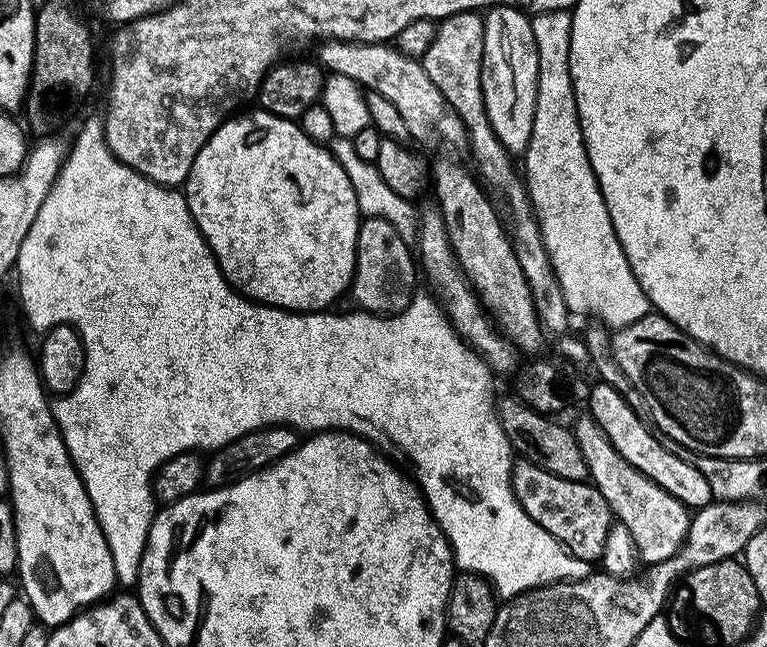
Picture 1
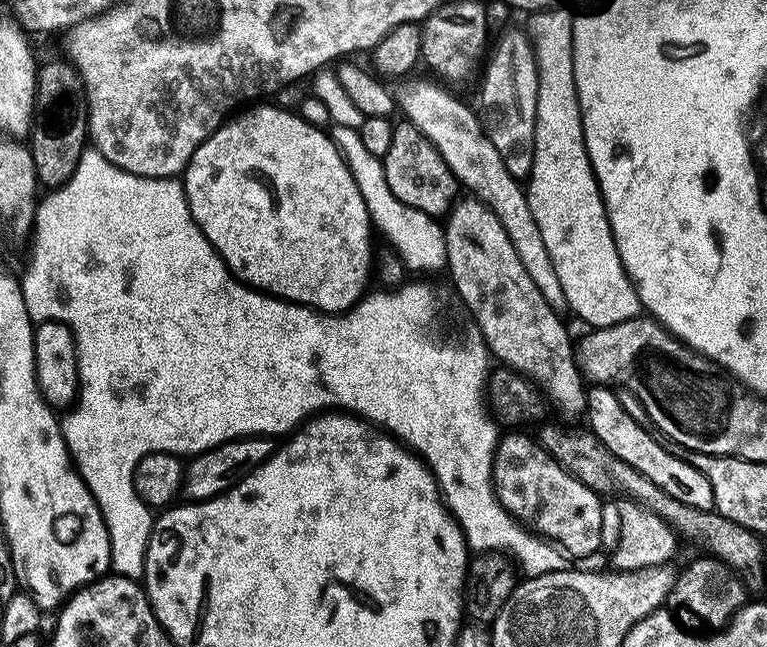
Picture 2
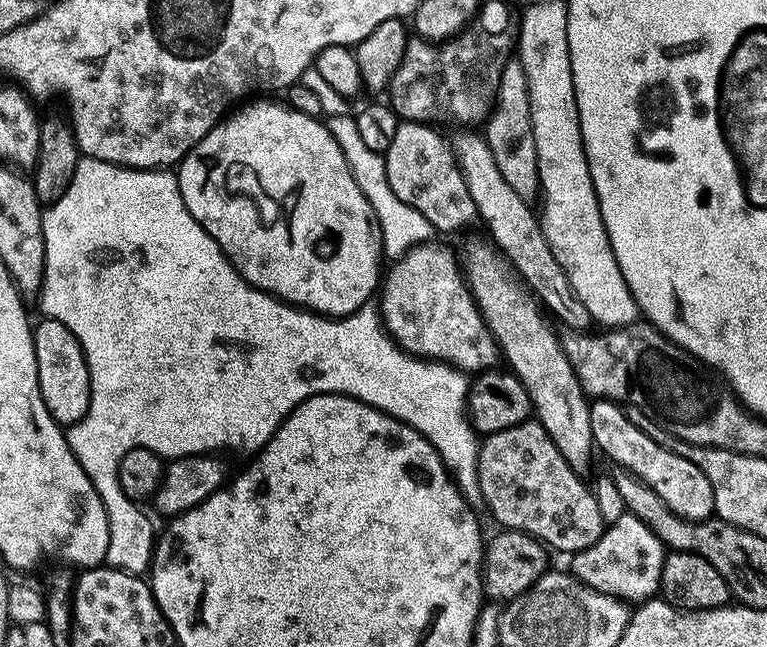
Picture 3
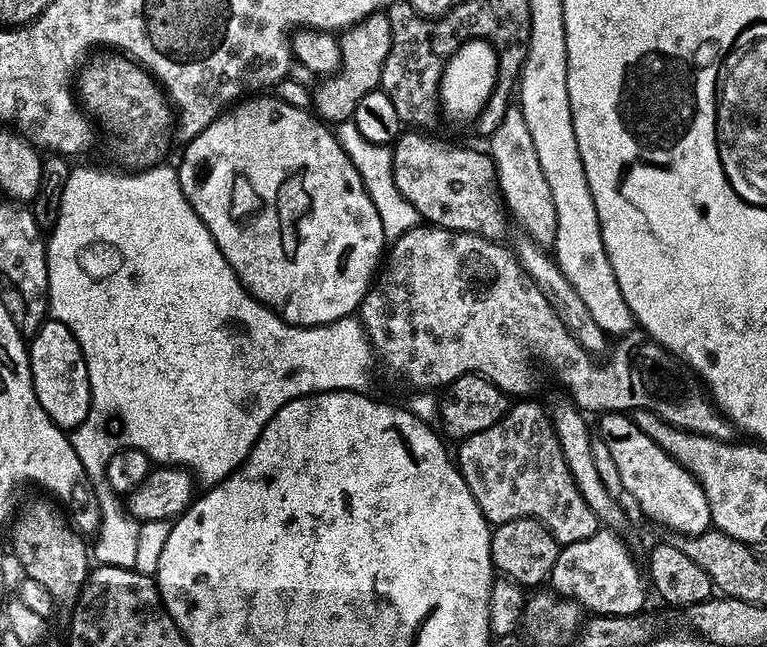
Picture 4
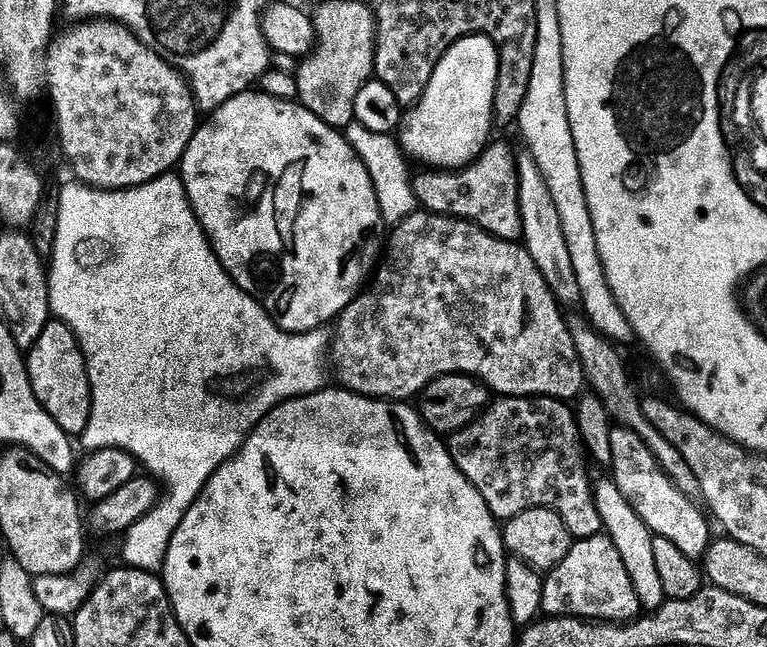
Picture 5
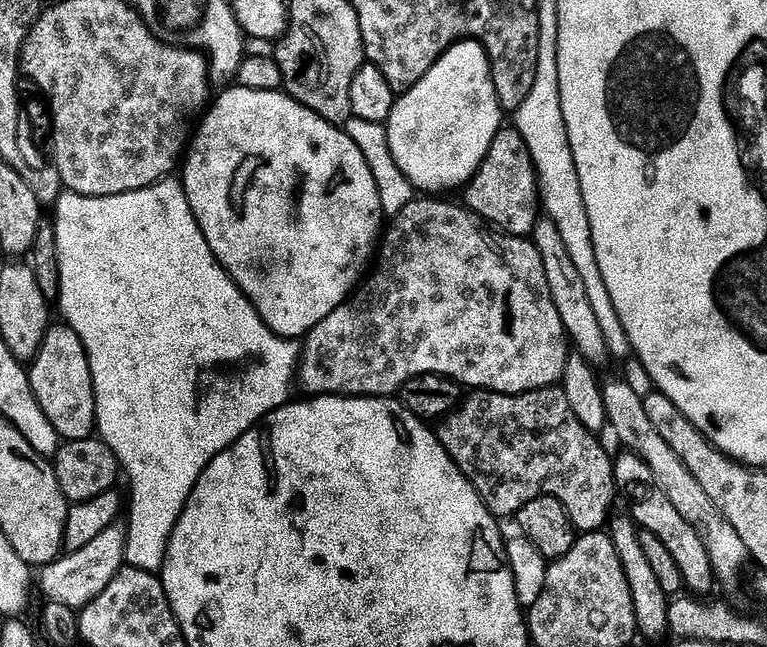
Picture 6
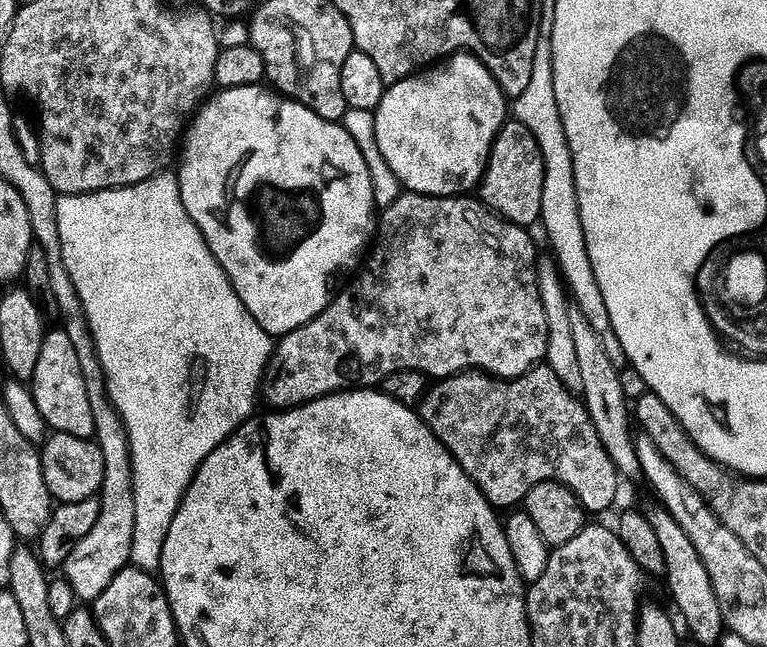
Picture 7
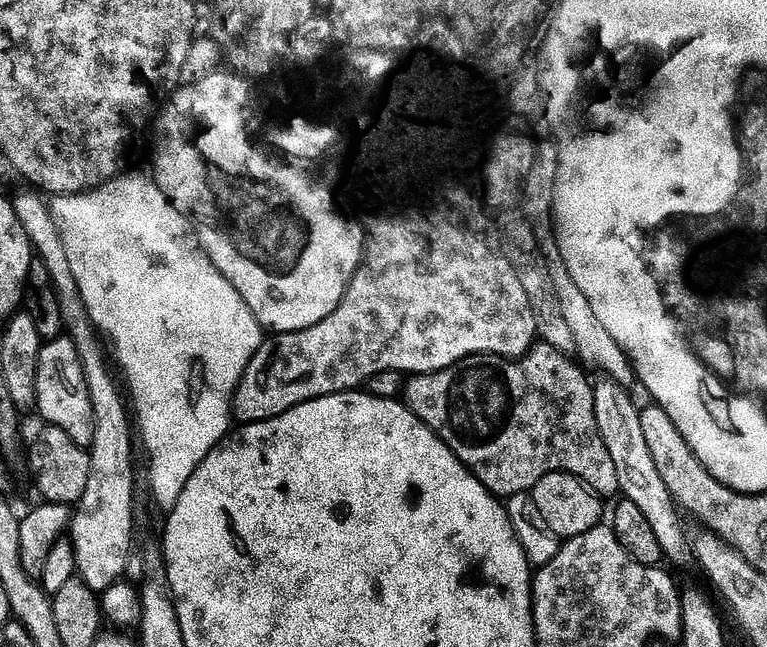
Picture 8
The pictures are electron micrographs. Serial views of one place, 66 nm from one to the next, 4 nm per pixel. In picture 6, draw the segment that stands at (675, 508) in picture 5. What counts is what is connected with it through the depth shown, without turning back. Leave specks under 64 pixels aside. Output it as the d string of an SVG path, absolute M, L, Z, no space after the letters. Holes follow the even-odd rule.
M624 450L621 451L621 456L618 455L615 457L614 460L614 474L616 475L616 487L619 489L621 493L624 492L626 495L628 495L628 500L630 503L632 503L632 512L630 511L631 519L635 520L637 525L643 531L649 532L650 534L654 534L654 537L658 538L660 542L662 542L663 546L666 546L667 550L670 550L670 554L672 555L672 558L674 558L675 562L678 564L678 570L681 571L681 578L683 580L683 587L687 589L689 593L695 594L697 597L700 598L708 598L711 597L712 587L717 587L718 581L716 578L716 575L714 574L714 570L710 566L710 554L706 554L706 546L702 546L702 538L698 538L698 530L694 530L694 526L690 526L690 522L686 522L686 518L682 518L682 514L678 514L678 510L674 508L673 503L670 502L670 498L666 498L666 494L662 494L662 490L658 486L658 482L654 482L654 474L650 472L650 466L646 466L646 462L642 462L642 458L635 456L634 453Z

